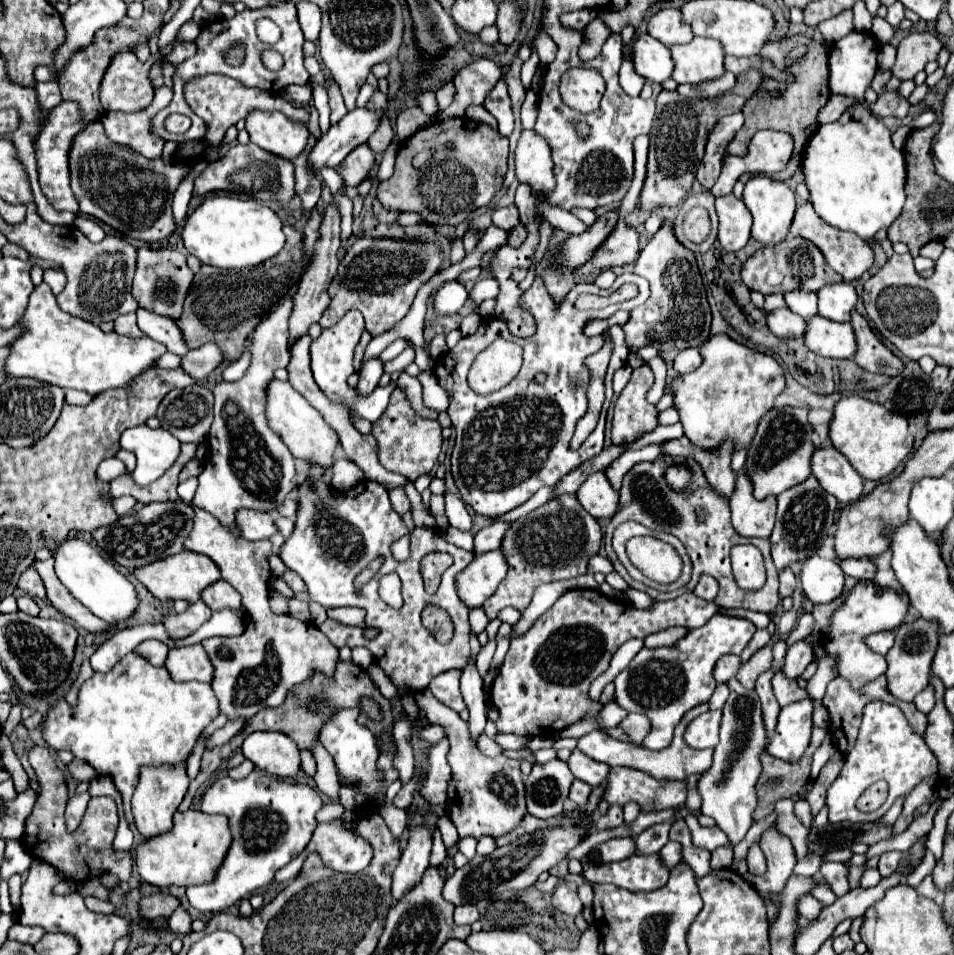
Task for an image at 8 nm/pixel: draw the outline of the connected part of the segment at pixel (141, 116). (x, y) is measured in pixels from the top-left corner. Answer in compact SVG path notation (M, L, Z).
M162 86L156 90L152 104L144 112L124 114L124 112L108 112L102 116L102 124L112 142L130 146L132 150L144 154L146 158L160 158L164 140L152 132L152 118L162 108L166 108L172 100L172 90Z

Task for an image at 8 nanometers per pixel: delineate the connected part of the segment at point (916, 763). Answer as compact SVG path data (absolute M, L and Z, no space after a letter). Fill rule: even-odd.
M870 702L864 708L858 742L852 748L852 752L846 754L846 760L838 778L832 782L827 791L828 820L830 824L840 824L840 822L858 824L858 822L870 822L876 818L882 818L898 796L906 796L920 780L932 778L936 774L938 774L936 758L932 756L926 742L910 730L908 720L900 712L900 708L888 702ZM872 780L888 782L890 792L888 792L888 800L876 812L868 814L856 808L856 801L868 788L868 784L872 784Z

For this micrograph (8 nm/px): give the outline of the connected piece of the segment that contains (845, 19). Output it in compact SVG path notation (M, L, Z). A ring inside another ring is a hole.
M846 10L834 18L822 21L818 24L824 42L828 46L834 46L840 38L844 38L846 34L852 32L852 10Z

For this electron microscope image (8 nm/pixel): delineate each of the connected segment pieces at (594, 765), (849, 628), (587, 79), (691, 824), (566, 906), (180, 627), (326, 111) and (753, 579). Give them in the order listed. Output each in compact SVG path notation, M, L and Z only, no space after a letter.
M578 748L572 750L570 760L568 760L568 766L570 766L572 774L578 780L590 784L592 788L600 786L608 778L608 772L610 772L610 766L608 764L602 764L602 762L592 760L590 756L584 756L584 752L578 752Z
M858 580L858 584L852 586L844 596L842 606L838 606L832 612L828 632L822 640L826 656L836 658L834 664L836 676L842 676L852 684L852 688L860 690L864 688L864 684L868 684L868 680L876 680L878 676L886 674L884 656L872 652L866 644L866 638L880 630L896 630L904 622L908 610L910 610L908 598L900 596L896 590L878 588L876 584L872 584L872 580Z
M570 68L560 82L560 94L564 104L578 112L592 112L598 108L604 94L604 80L594 69Z
M688 816L686 818L686 824L692 830L692 842L696 846L706 848L706 850L714 850L718 846L728 846L728 838L716 826L704 828L704 826L700 826L700 822L694 816Z
M560 882L552 894L552 904L554 908L558 908L560 912L568 914L568 916L578 916L582 912L582 902L576 894L576 884L574 882Z
M200 600L196 604L190 604L186 612L182 614L170 614L164 618L164 628L168 632L168 636L172 636L174 640L182 640L186 636L190 636L192 632L196 632L202 624L206 624L212 616L212 610Z
M312 84L312 96L314 96L314 106L320 114L320 136L324 136L330 128L330 108L328 108L327 89L322 84Z
M737 545L731 550L732 571L737 585L743 590L756 591L766 582L762 554L756 546Z

